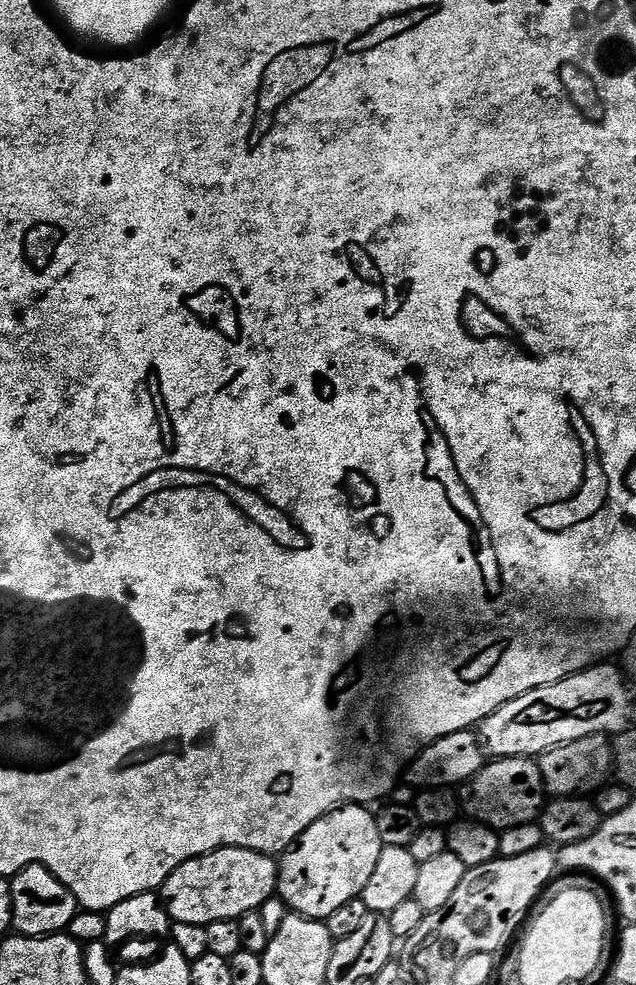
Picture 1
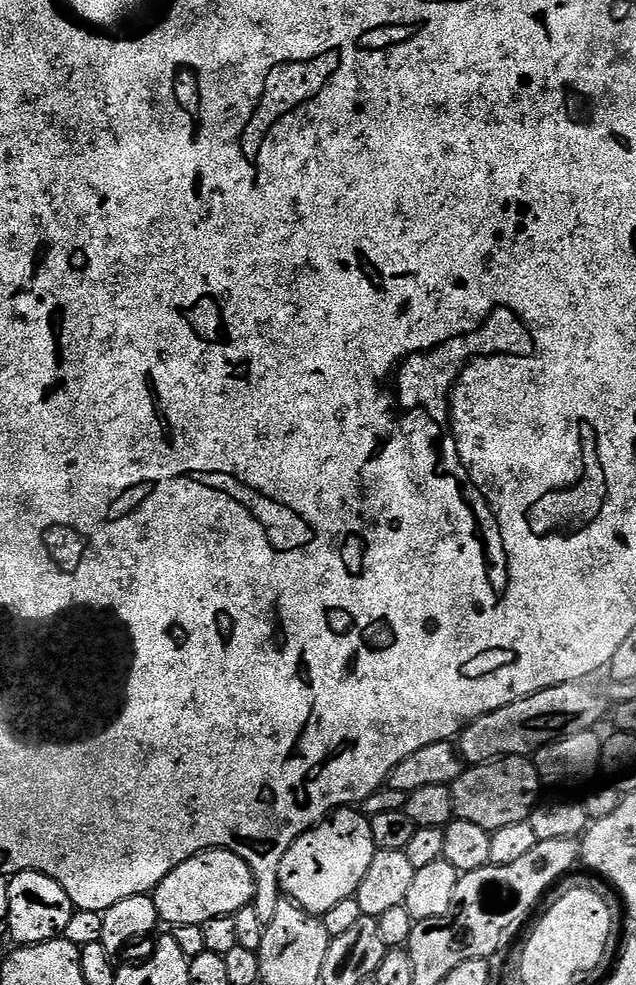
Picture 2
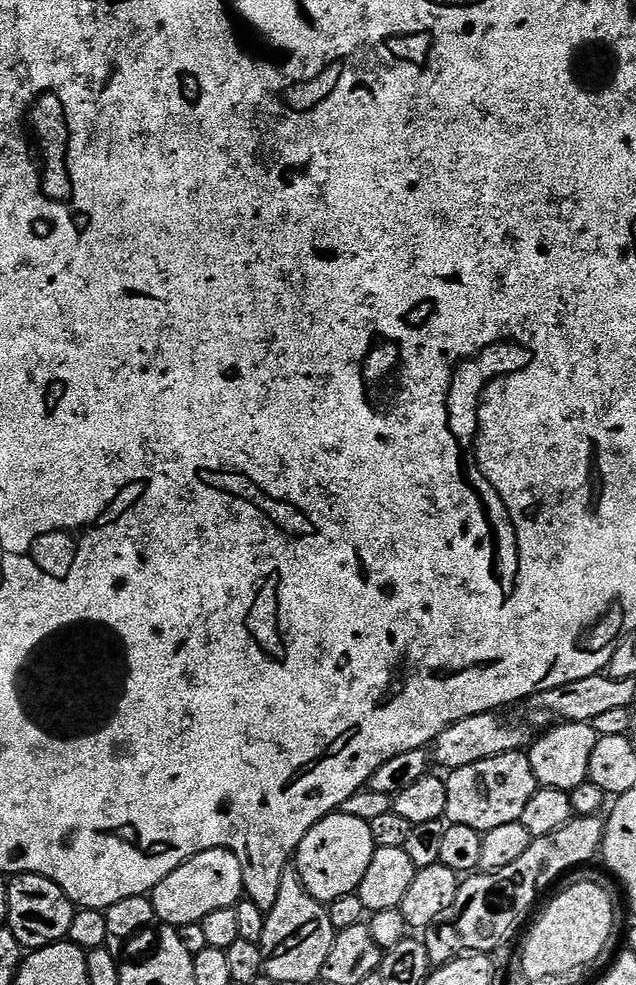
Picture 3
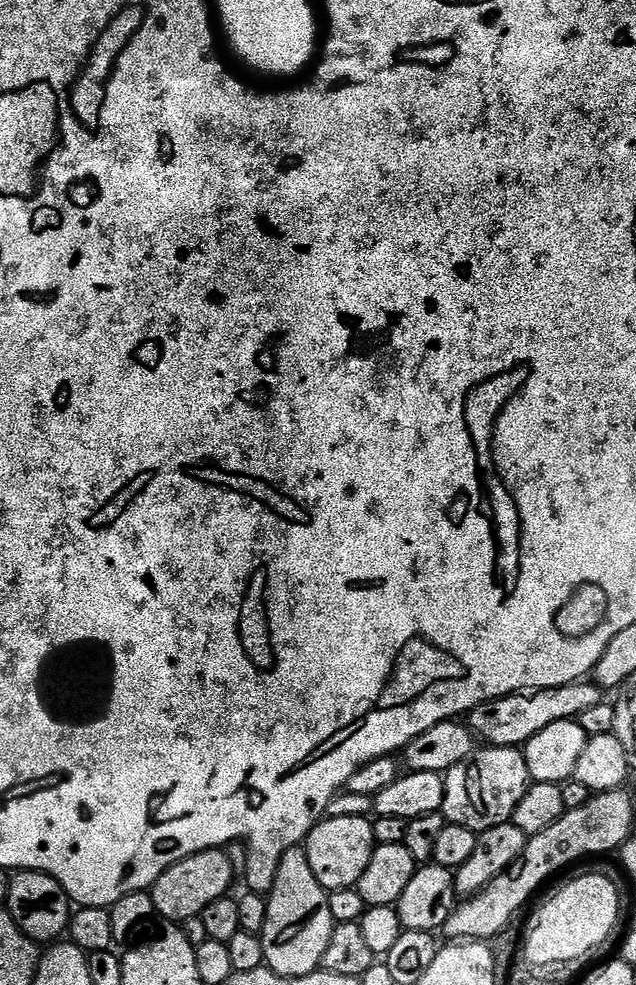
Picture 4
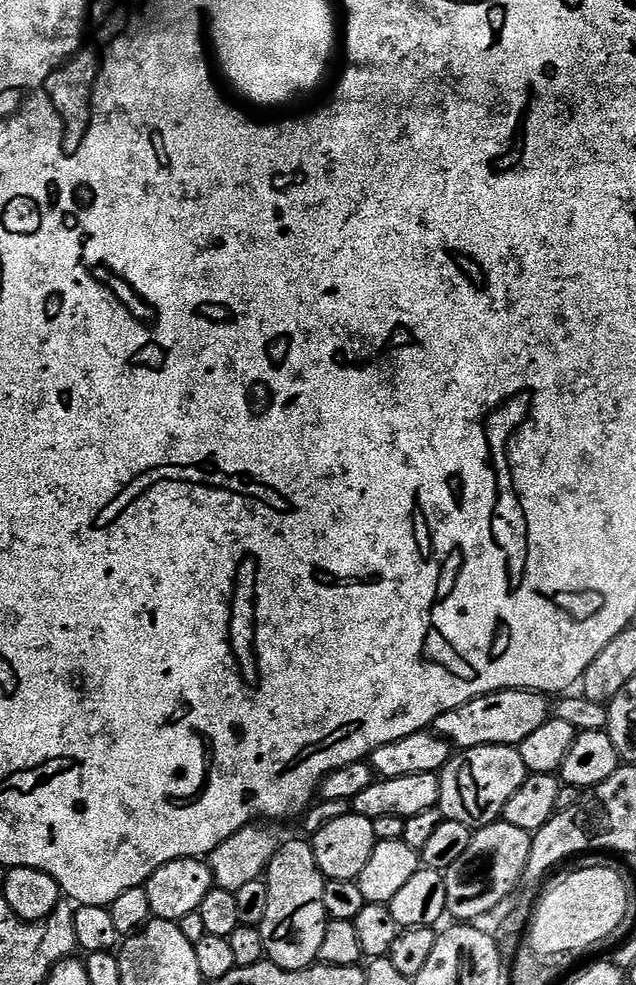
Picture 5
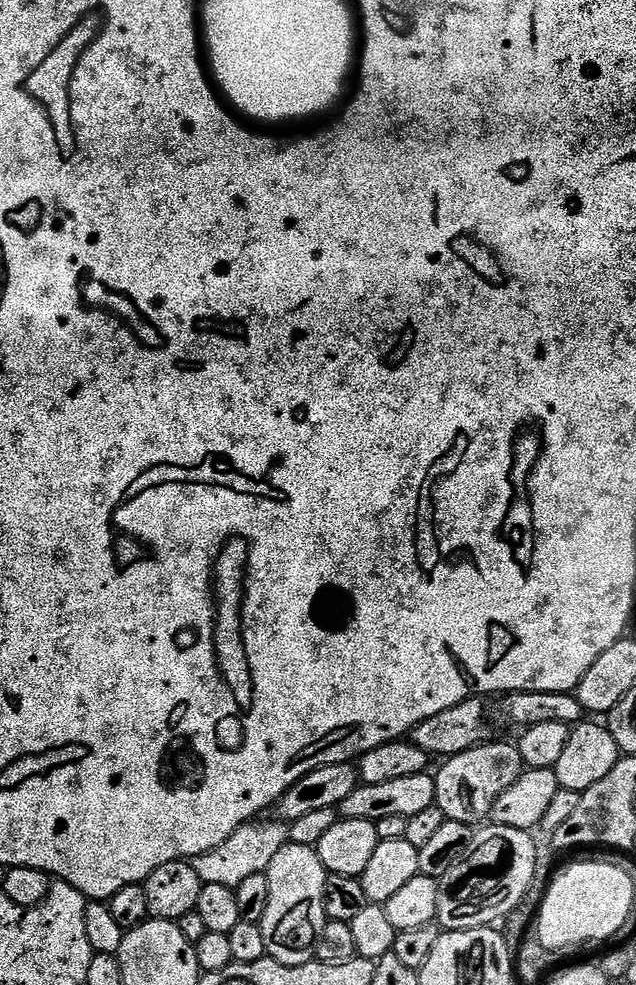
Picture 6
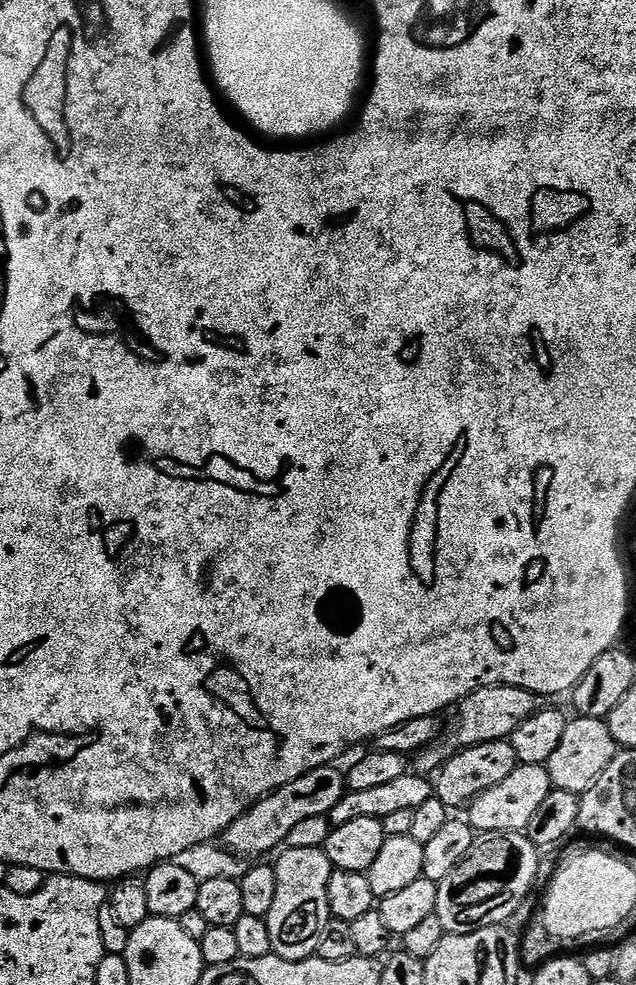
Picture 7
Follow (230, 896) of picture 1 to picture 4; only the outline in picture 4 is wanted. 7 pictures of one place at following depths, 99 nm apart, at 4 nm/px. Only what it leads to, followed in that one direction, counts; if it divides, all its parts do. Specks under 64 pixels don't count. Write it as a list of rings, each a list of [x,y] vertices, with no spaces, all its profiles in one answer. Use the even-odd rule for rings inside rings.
[[[211,848],[179,860],[152,884],[150,891],[156,907],[156,916],[165,916],[168,922],[183,922],[195,916],[200,917],[206,906],[210,906],[210,902],[229,895],[228,887],[232,884],[232,874],[234,867],[229,853],[219,848]]]

